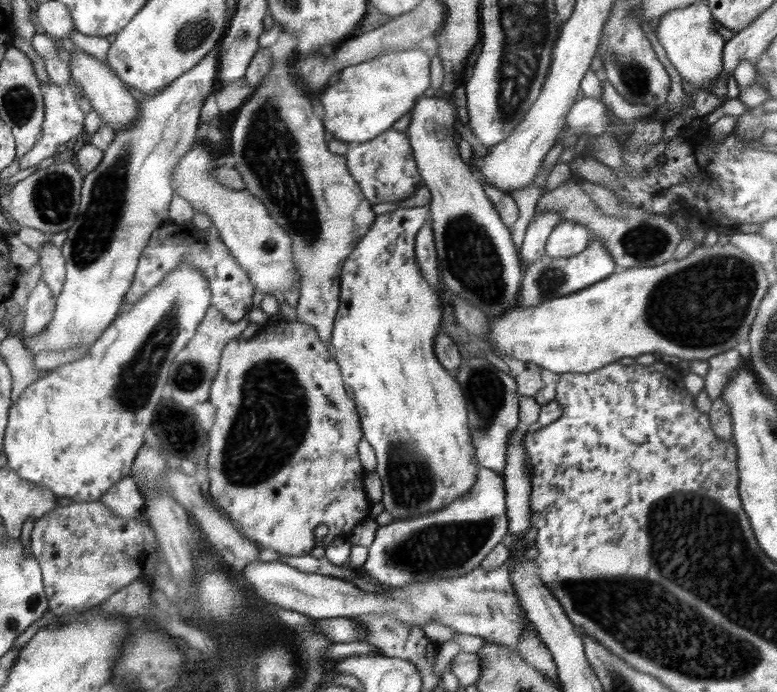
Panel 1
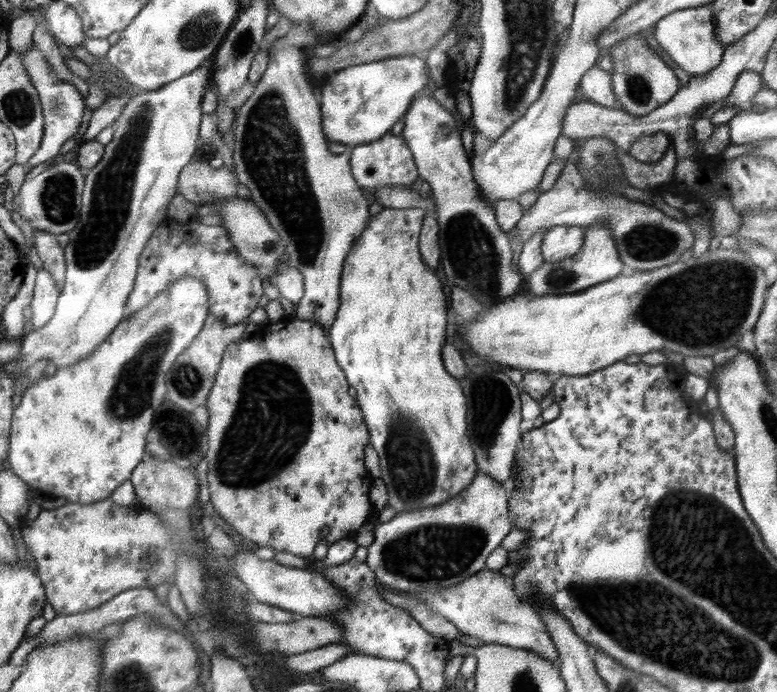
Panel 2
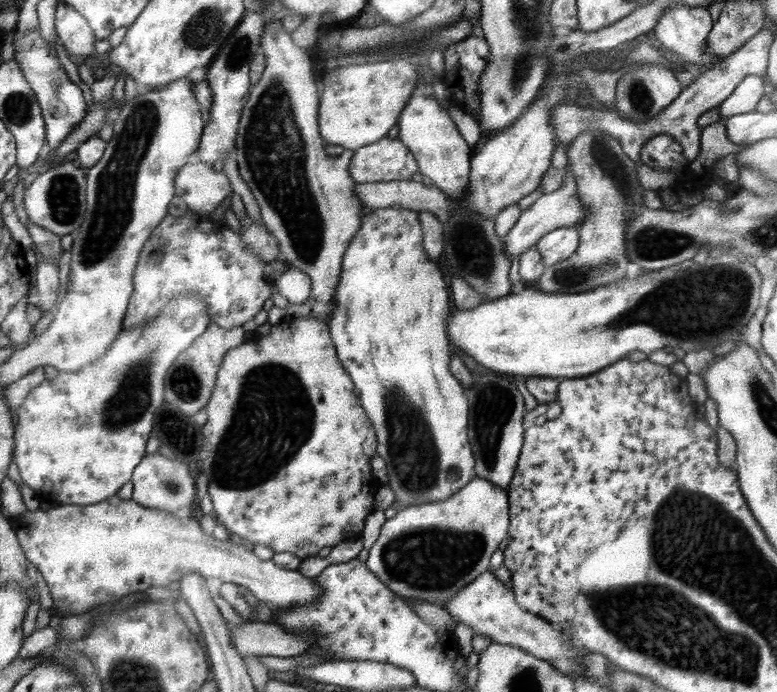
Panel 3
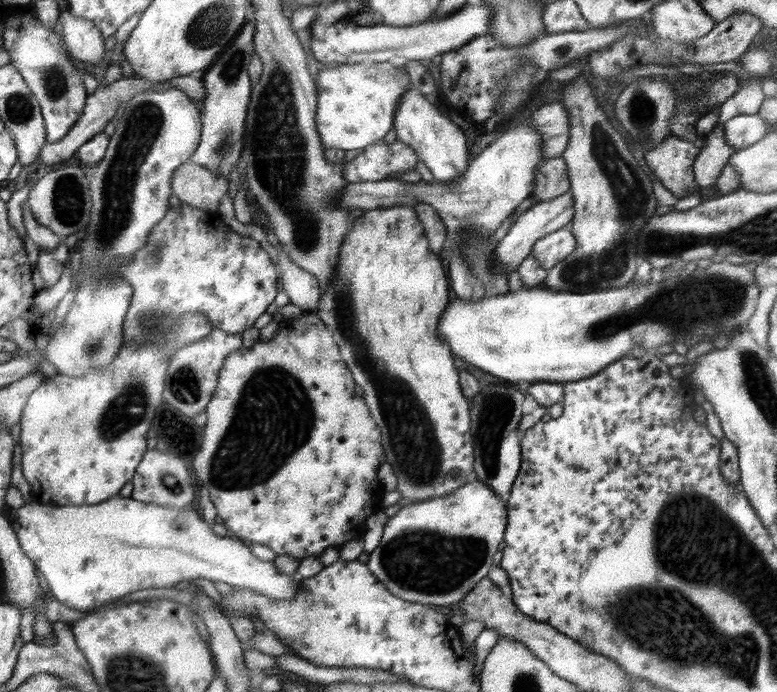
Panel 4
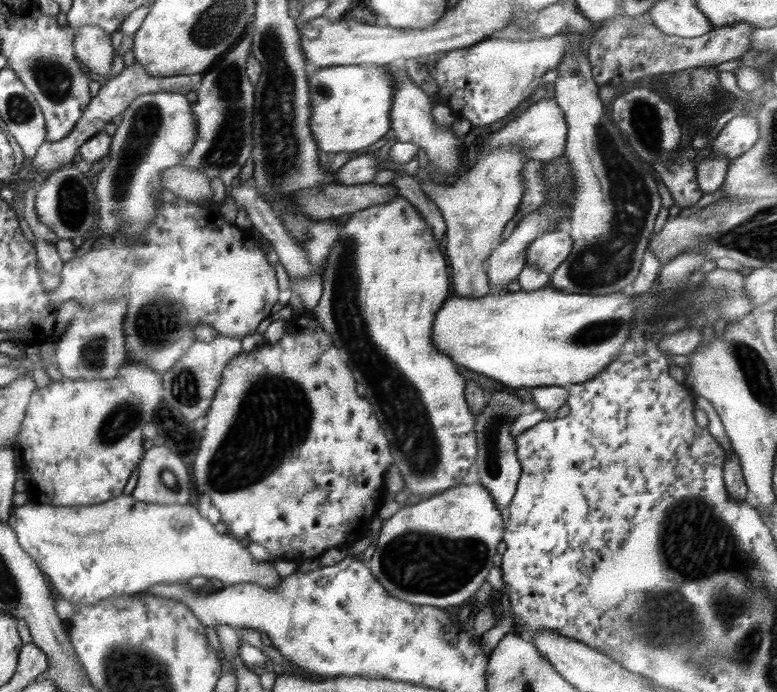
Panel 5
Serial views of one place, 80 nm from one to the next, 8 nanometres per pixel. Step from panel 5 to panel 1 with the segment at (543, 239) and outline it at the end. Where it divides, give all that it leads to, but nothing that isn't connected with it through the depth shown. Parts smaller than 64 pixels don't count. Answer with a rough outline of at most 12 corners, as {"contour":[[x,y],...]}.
{"contour":[[560,222],[547,238],[546,254],[566,258],[594,237],[586,226]]}

